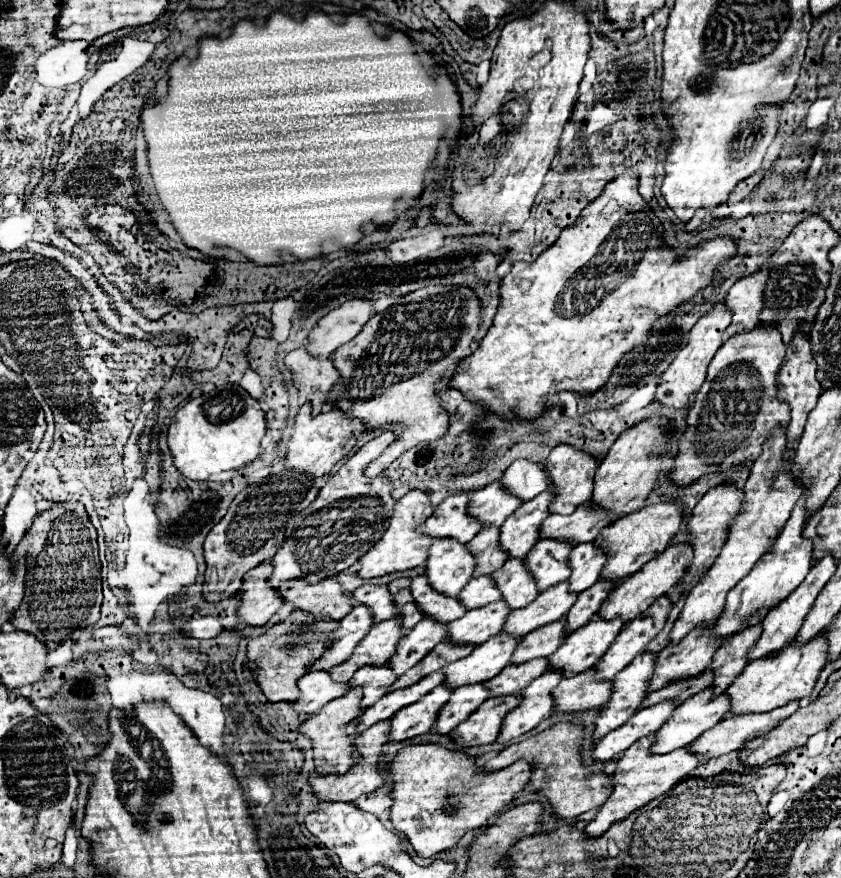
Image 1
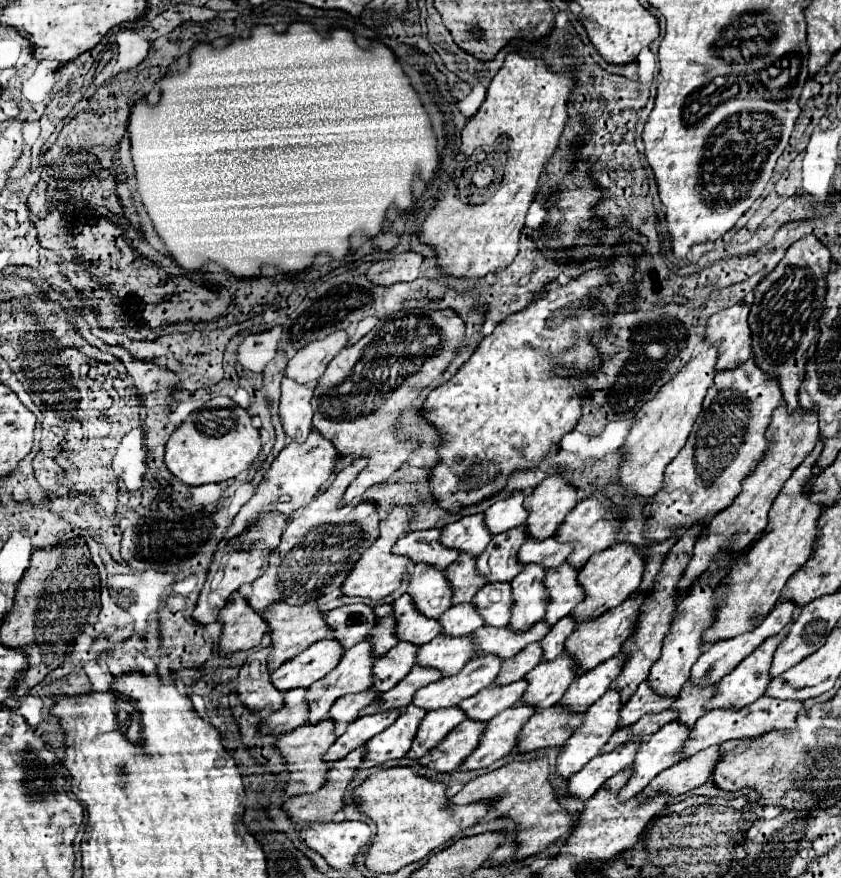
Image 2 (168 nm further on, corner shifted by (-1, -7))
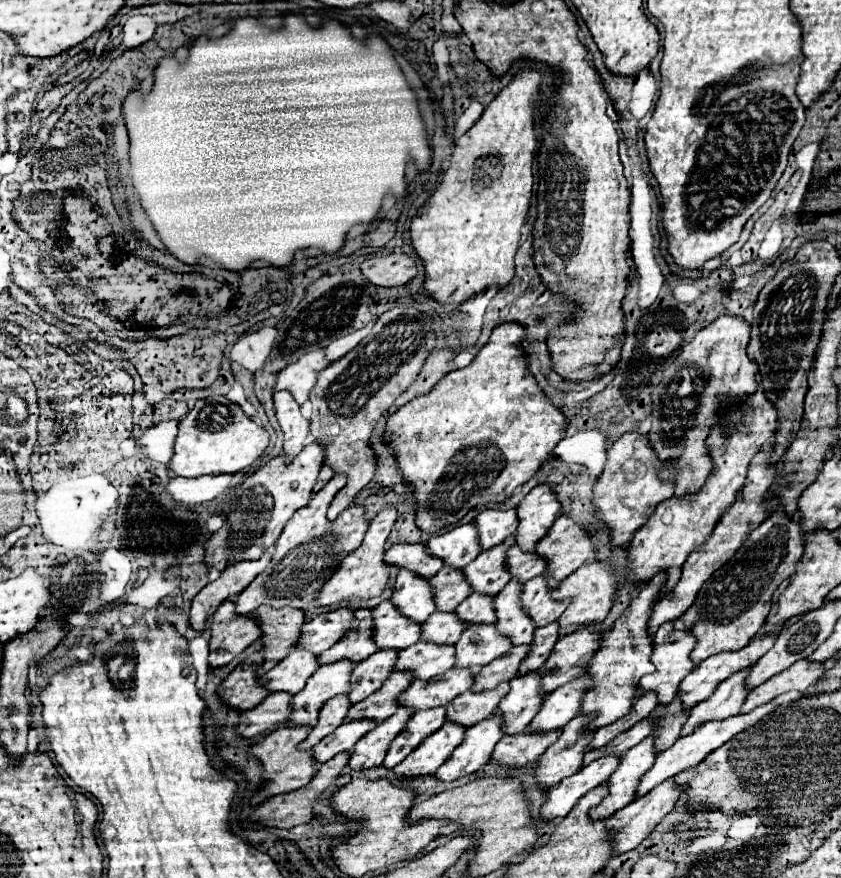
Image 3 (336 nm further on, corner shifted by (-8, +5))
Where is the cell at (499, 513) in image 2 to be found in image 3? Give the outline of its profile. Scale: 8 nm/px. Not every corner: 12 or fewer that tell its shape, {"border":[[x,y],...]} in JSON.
{"border":[[484,509],[476,517],[482,549],[518,529],[516,509]]}

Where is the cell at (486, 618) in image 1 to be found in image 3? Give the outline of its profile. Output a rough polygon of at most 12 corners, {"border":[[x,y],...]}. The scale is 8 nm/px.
{"border":[[420,641],[396,669],[430,679],[452,669],[456,647]]}

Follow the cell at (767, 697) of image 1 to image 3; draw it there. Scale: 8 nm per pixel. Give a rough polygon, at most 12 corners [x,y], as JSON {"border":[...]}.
{"border":[[778,705],[700,723],[662,751],[636,797],[694,767]]}

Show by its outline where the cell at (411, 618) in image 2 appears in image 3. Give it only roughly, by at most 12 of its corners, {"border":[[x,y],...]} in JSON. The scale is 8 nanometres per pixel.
{"border":[[388,599],[372,617],[378,649],[404,649],[422,637]]}

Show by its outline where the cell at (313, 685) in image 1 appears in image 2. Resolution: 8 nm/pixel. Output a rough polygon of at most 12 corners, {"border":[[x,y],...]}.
{"border":[[307,689],[283,695],[285,705],[261,719],[263,735],[287,733],[307,723]]}

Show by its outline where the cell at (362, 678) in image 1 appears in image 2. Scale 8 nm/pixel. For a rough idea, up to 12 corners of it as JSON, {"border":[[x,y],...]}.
{"border":[[371,689],[339,697],[327,715],[335,737],[379,695]]}

